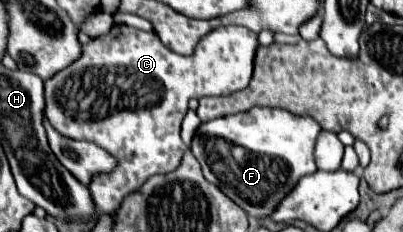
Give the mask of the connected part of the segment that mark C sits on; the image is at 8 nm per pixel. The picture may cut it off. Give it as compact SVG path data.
M114 25L106 35L84 45L82 57L76 63L46 81L44 113L52 127L64 137L92 141L120 159L116 175L94 179L90 185L92 199L100 213L116 211L122 195L136 191L148 177L156 173L170 173L180 165L184 151L188 149L180 139L180 125L188 111L188 101L192 97L228 95L248 87L258 47L258 33L246 27L218 27L198 43L190 57L184 57L166 49L154 31L146 33L126 25Z

